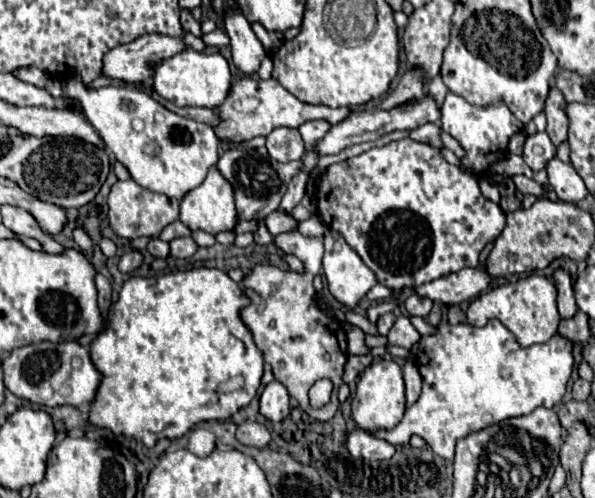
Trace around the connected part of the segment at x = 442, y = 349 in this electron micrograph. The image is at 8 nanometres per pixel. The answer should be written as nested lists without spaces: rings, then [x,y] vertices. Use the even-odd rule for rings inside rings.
[[[440,320],[434,334],[424,334],[420,338],[416,348],[416,368],[422,376],[420,398],[412,408],[406,410],[404,418],[396,428],[378,430],[376,436],[388,440],[390,444],[408,444],[410,436],[418,434],[438,456],[452,458],[458,440],[472,432],[484,430],[512,416],[524,416],[540,406],[554,408],[566,392],[566,384],[574,368],[574,354],[572,354],[572,342],[560,334],[554,334],[548,342],[522,348],[516,342],[514,334],[500,320],[490,320],[482,328],[470,324],[450,326],[446,320]]]

